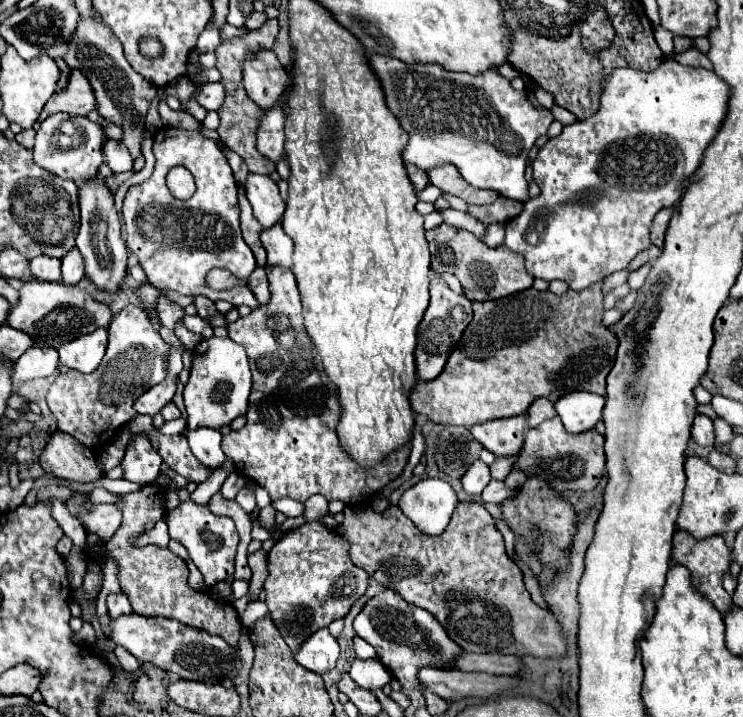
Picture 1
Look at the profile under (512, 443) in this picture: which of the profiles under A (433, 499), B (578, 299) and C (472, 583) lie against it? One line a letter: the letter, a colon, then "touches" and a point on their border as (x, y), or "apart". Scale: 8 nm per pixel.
A: apart
B: touches (496, 419)
C: apart

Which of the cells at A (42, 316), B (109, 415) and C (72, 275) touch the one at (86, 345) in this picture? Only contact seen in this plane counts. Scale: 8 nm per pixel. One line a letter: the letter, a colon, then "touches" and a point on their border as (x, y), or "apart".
A: touches (82, 335)
B: touches (99, 364)
C: apart

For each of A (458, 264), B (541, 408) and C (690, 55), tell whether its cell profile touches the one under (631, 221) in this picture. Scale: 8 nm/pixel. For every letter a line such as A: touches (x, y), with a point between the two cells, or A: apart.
A: touches (523, 260)
B: apart
C: touches (692, 66)

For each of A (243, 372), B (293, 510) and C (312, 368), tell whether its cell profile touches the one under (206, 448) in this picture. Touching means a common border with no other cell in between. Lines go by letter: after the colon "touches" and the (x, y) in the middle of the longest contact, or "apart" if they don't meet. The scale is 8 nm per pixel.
A: touches (205, 427)
B: apart
C: touches (222, 449)

